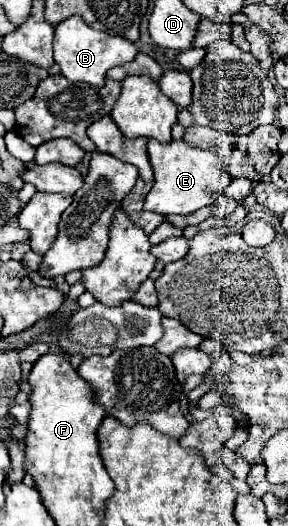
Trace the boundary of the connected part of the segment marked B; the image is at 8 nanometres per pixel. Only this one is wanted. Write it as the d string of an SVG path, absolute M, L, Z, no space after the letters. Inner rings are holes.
M71 16L69 20L55 26L53 58L59 64L61 74L71 82L87 82L93 86L103 86L107 70L119 64L127 64L135 56L137 56L137 48L133 42L121 36L109 36L105 32L97 32L89 28L79 16Z

